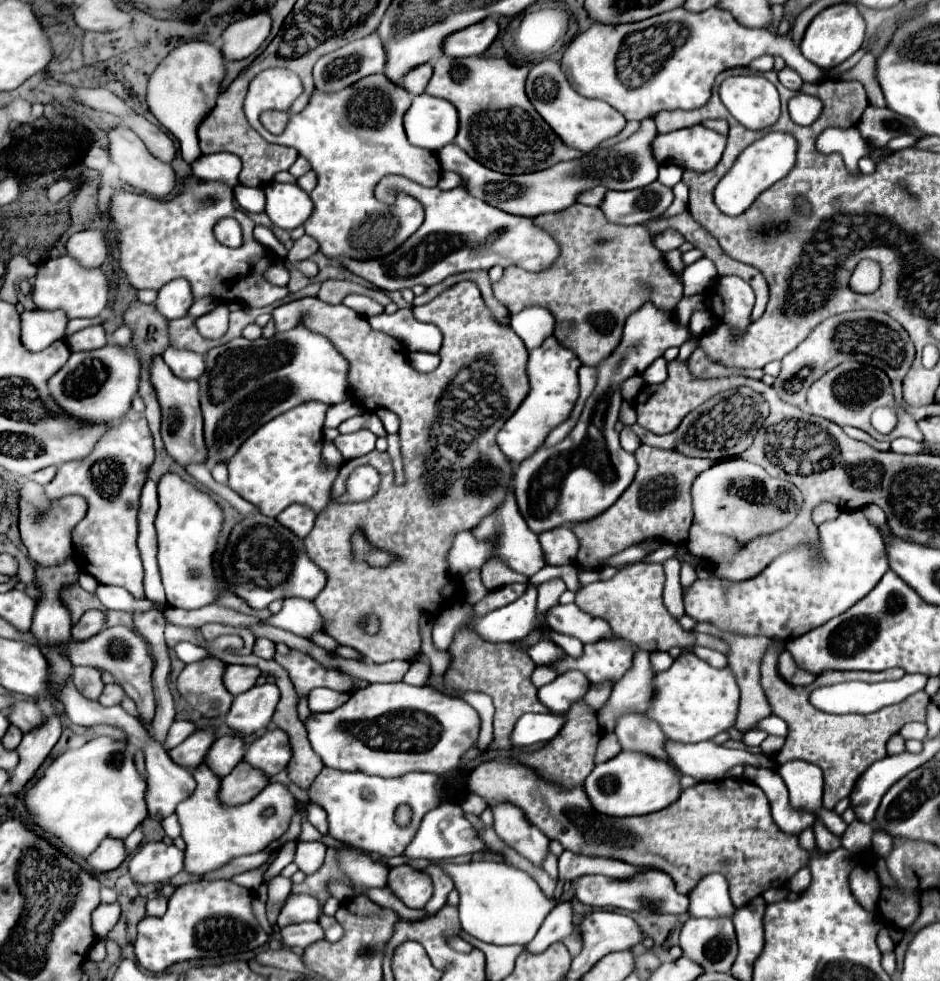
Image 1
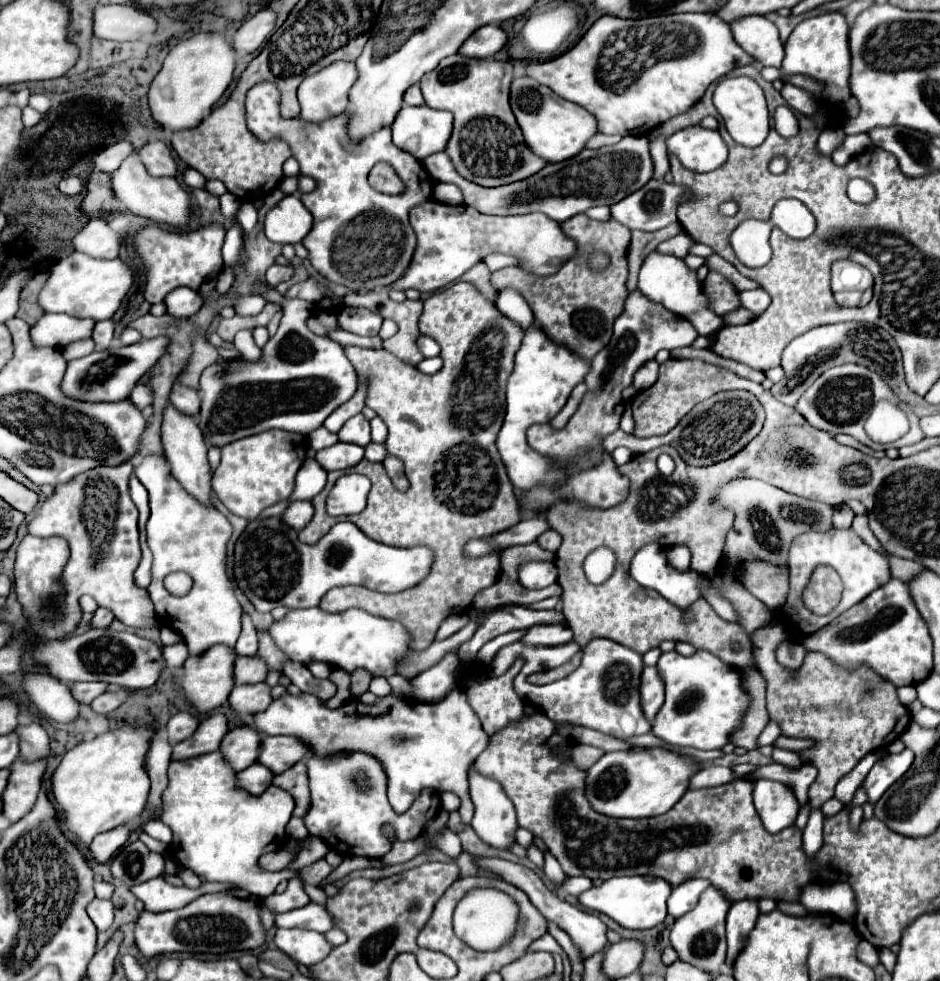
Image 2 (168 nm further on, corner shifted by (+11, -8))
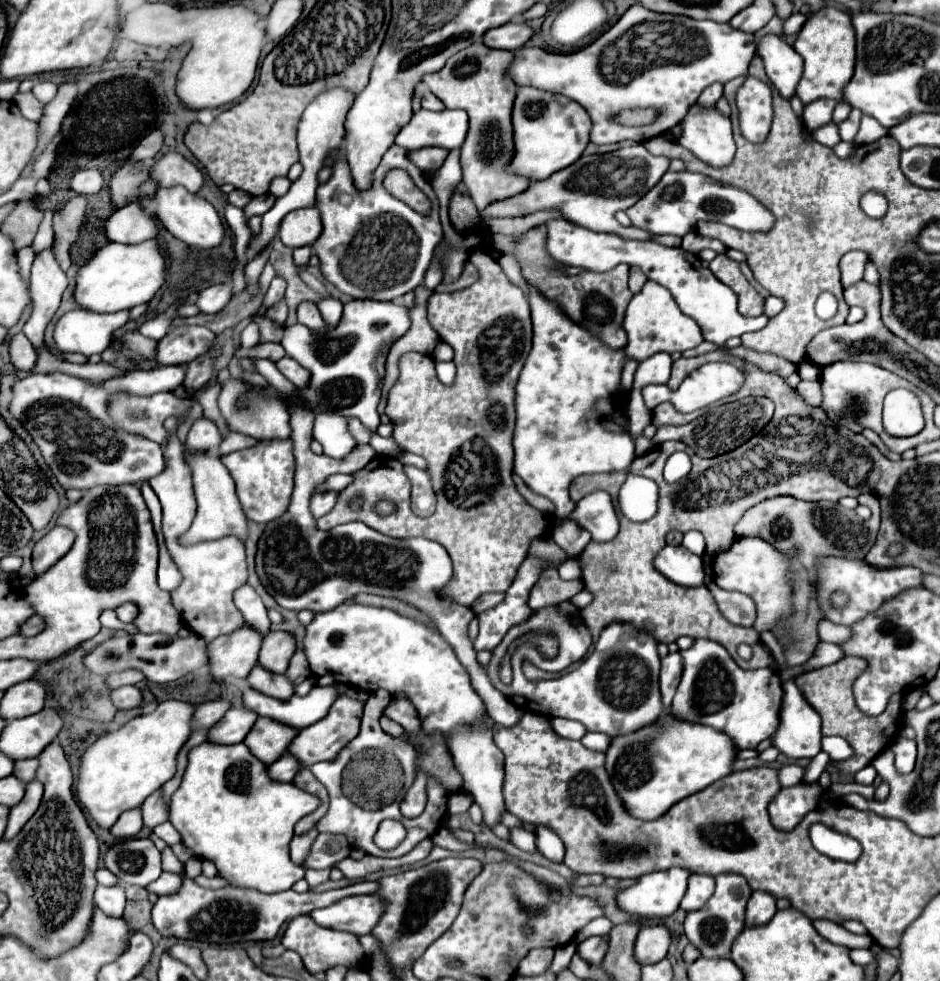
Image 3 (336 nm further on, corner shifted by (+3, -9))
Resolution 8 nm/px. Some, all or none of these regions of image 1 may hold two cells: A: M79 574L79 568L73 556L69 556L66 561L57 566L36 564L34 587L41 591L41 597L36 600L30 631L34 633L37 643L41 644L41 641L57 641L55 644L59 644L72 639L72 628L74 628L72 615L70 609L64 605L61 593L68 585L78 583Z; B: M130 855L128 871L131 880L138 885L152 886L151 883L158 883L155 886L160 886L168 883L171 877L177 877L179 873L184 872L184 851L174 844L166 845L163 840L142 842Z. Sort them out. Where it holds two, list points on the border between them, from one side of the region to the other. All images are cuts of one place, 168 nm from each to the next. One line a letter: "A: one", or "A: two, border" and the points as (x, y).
A: one
B: one

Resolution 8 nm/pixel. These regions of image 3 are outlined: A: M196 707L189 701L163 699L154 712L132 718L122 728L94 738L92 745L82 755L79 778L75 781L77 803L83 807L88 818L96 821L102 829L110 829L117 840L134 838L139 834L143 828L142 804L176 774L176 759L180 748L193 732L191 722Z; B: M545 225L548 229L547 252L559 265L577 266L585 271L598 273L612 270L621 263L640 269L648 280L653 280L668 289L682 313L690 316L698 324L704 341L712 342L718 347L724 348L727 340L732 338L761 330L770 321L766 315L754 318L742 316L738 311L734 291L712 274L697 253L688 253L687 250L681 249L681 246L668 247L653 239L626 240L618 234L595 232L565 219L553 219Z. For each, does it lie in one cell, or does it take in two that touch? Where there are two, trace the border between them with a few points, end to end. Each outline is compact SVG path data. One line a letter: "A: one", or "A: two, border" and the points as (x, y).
A: two, border (140, 808), (126, 809), (115, 820), (111, 829)
B: one

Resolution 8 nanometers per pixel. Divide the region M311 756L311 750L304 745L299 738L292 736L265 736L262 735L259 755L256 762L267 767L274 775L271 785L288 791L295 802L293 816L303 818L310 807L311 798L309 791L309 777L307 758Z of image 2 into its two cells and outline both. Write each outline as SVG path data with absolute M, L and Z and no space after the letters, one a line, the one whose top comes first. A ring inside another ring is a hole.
M262 735L256 762L267 767L273 775L278 775L309 756L311 750L299 738Z
M307 760L298 761L291 769L274 775L271 785L280 787L292 795L295 802L293 816L303 818L311 803Z

